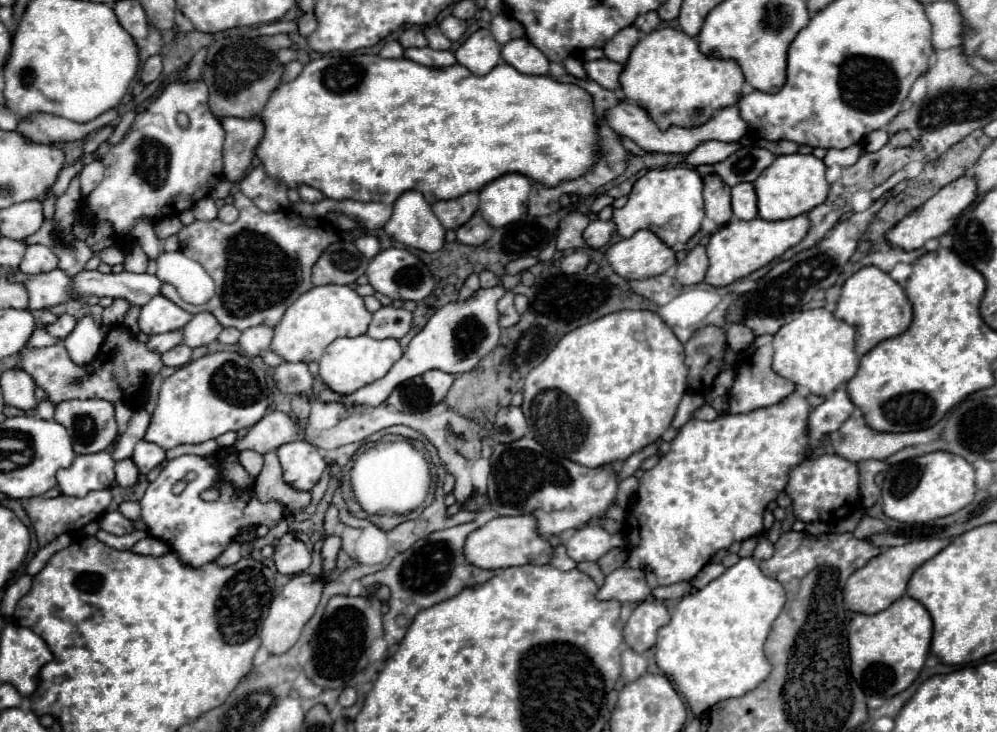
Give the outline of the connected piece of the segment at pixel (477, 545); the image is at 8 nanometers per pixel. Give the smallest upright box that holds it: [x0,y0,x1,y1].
[465,516,553,570]

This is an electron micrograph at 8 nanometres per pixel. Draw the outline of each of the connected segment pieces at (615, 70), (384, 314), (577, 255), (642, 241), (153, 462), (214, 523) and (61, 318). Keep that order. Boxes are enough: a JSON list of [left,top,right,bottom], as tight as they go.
[[585,60,623,90],[367,306,413,340],[561,250,589,274],[605,230,675,280],[133,440,165,474],[141,450,285,568],[45,314,77,340]]

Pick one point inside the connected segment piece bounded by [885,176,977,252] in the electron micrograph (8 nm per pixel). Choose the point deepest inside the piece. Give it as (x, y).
(932, 219)

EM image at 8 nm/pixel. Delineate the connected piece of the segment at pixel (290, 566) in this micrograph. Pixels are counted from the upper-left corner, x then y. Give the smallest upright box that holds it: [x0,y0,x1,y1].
[275,532,311,576]

